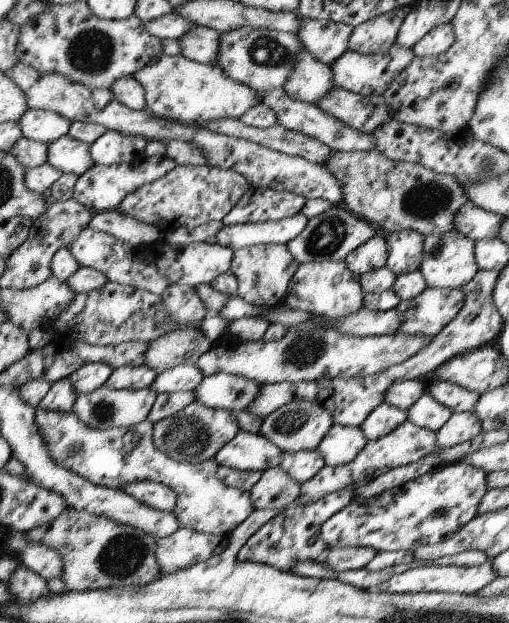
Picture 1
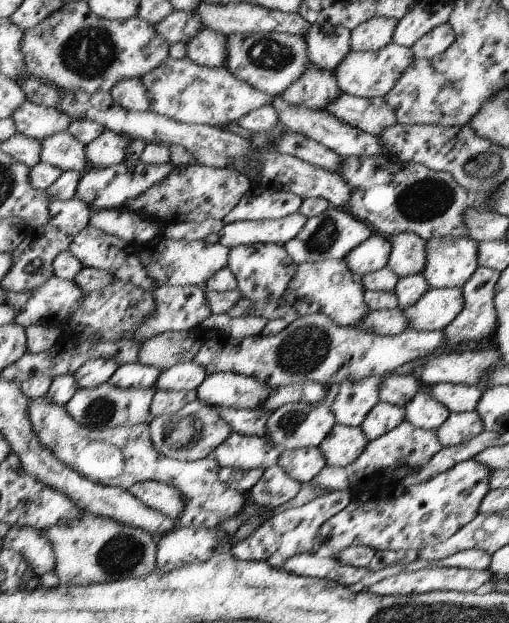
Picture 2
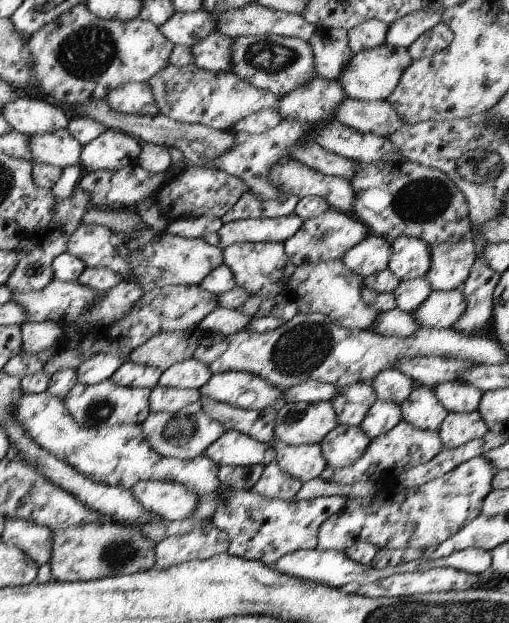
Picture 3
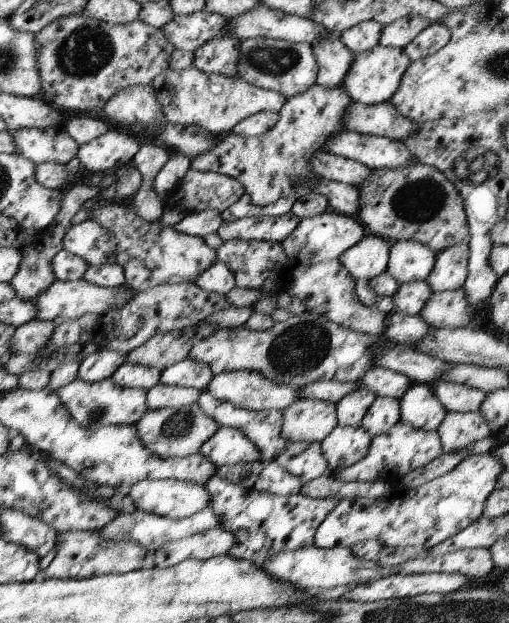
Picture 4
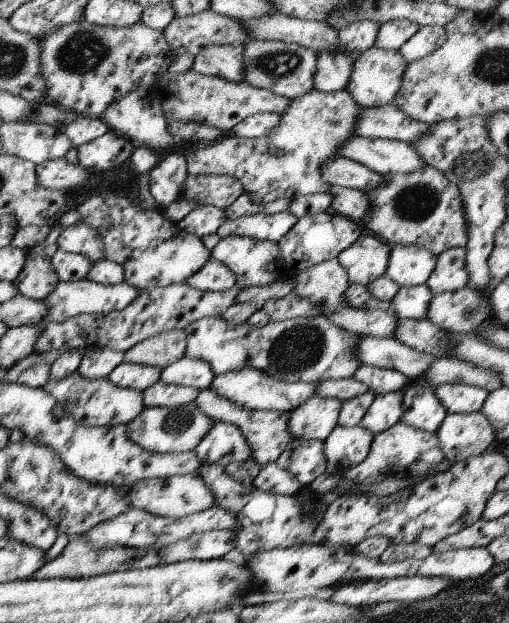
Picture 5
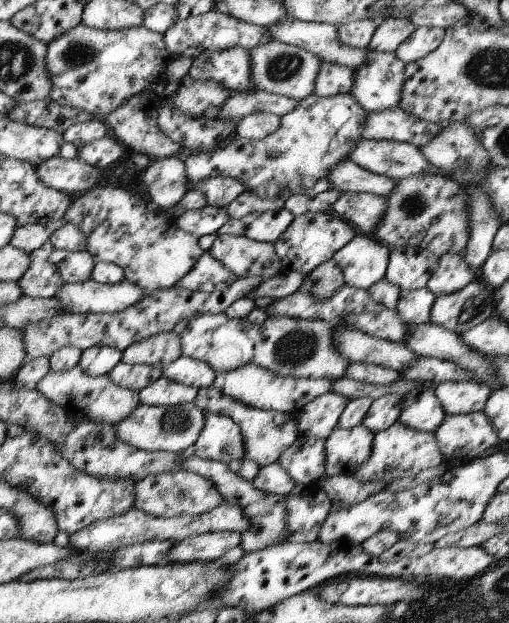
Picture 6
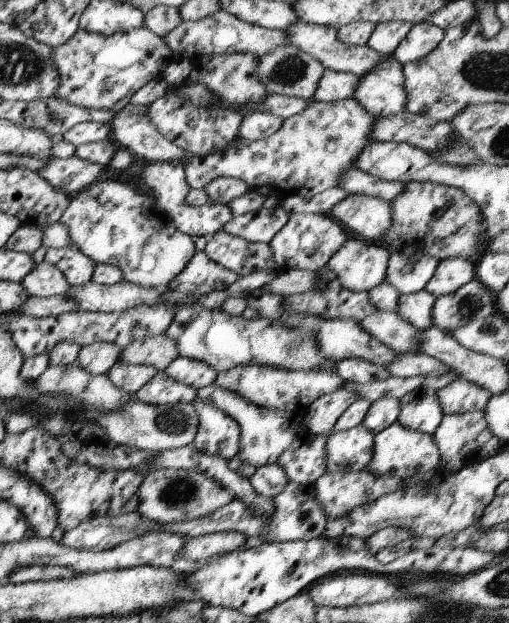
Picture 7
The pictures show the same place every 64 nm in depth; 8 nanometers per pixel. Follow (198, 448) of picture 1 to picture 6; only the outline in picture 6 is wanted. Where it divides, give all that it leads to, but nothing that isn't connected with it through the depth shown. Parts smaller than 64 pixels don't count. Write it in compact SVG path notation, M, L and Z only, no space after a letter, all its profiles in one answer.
M193 403L178 406L161 405L153 408L151 405L137 405L130 415L114 426L118 439L125 444L144 451L165 451L168 453L181 453L197 440L198 434L204 425L204 414Z

